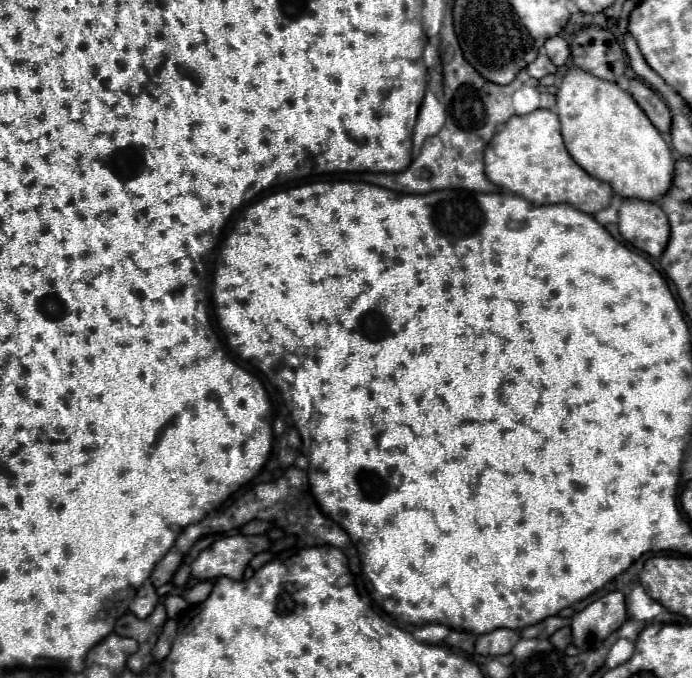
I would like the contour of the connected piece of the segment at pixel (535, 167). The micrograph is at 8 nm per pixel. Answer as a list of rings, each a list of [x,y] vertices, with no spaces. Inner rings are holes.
[[[534,110],[524,116],[512,116],[502,130],[494,134],[484,154],[486,178],[532,204],[570,204],[586,214],[610,206],[612,188],[586,174],[570,156],[560,134],[560,120],[554,110]]]

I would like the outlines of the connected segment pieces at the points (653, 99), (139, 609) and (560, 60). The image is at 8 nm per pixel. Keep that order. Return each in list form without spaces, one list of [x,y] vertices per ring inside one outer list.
[[[632,78],[628,80],[628,88],[626,88],[634,100],[638,102],[638,106],[644,110],[644,114],[650,118],[650,122],[662,132],[662,134],[668,134],[670,130],[670,122],[672,122],[672,112],[668,110],[668,106],[662,102],[662,98],[652,90],[648,88],[646,84],[642,84],[640,80]]]
[[[146,582],[146,584],[142,584],[142,588],[138,590],[136,598],[130,602],[130,612],[132,612],[134,616],[138,616],[140,620],[144,620],[144,618],[148,618],[148,616],[152,614],[152,610],[156,608],[156,604],[158,604],[156,590],[154,590],[154,586],[152,586],[150,582]]]
[[[554,36],[550,38],[546,44],[544,44],[544,50],[546,54],[550,56],[550,60],[556,64],[556,66],[564,66],[570,58],[570,46],[568,42],[562,38],[562,36]]]

